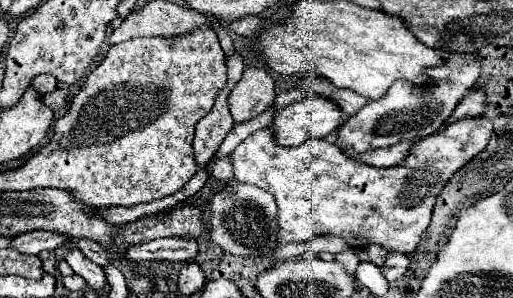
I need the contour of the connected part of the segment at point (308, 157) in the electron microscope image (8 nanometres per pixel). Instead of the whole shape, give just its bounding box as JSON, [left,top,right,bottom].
[233,117,493,255]

